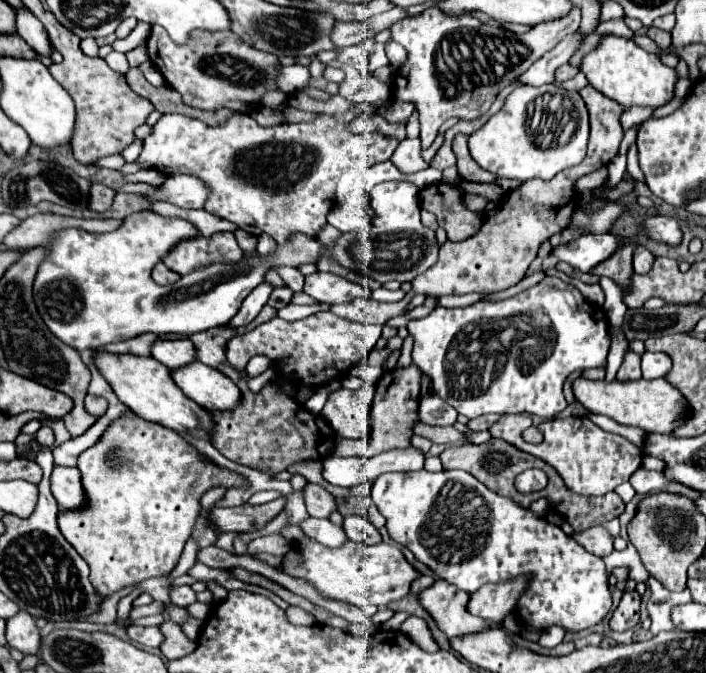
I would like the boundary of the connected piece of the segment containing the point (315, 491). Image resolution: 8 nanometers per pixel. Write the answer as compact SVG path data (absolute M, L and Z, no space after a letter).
M306 484L304 488L304 500L308 514L314 518L330 518L332 512L336 512L336 498L318 484Z

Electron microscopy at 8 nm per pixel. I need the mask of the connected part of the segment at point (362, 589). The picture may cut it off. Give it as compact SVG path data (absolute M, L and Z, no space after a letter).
M306 538L304 542L296 544L296 550L300 552L304 562L300 568L290 570L288 574L312 582L328 598L356 604L360 608L366 608L368 604L386 606L394 600L404 598L410 592L410 584L422 576L408 564L404 554L390 544L364 546L348 540L342 548L328 548L318 544L316 540Z

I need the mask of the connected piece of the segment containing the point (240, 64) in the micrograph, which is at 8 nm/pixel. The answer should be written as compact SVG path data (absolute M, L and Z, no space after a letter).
M152 26L146 46L150 60L158 66L168 86L172 86L176 92L182 94L184 104L200 110L218 110L226 102L244 102L260 106L262 96L266 92L280 90L276 86L276 78L282 70L278 56L248 46L246 42L242 42L242 38L238 38L238 34L230 30L200 34L196 42L178 46L170 40L170 36L166 34L166 30L162 30L162 26Z

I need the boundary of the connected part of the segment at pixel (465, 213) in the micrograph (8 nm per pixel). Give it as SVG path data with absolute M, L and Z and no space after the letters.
M442 180L418 192L418 206L420 210L428 210L438 218L438 226L446 230L448 240L452 242L470 238L484 222L482 212L470 212L466 208L460 188Z

